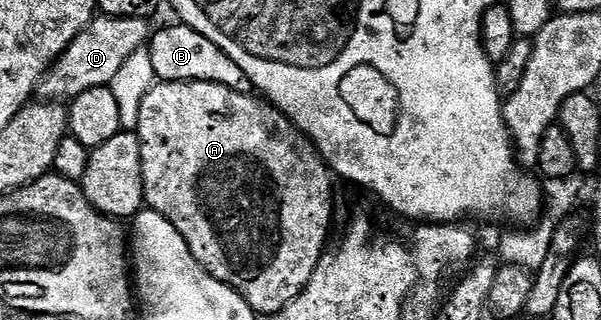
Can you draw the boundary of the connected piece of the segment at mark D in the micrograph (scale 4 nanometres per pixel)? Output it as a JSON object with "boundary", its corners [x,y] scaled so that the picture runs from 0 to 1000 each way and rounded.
{"boundary":[[[163,50],[108,153],[88,213],[68,247],[65,291],[77,319],[108,322],[158,272],[183,269],[205,197],[243,150],[251,116],[250,69],[238,53]]]}

